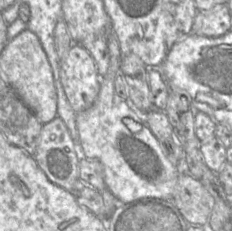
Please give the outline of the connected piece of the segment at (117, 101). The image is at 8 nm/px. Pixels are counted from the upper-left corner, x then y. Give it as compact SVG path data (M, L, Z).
M111 27L107 41L110 65L108 72L100 78L99 94L90 108L76 113L76 127L84 156L101 165L106 188L119 204L142 199L171 200L181 172L165 155L145 122L147 112L134 110L128 101L115 94L114 81L120 74L122 53Z

